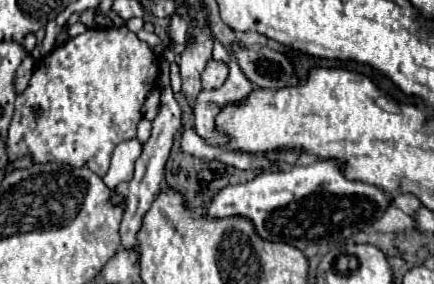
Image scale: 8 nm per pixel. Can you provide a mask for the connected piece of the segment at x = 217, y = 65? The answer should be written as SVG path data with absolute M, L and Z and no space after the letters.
M210 60L206 70L202 72L202 88L204 90L214 90L214 88L220 88L224 84L228 76L228 70L226 66L222 66L222 62L214 62Z

